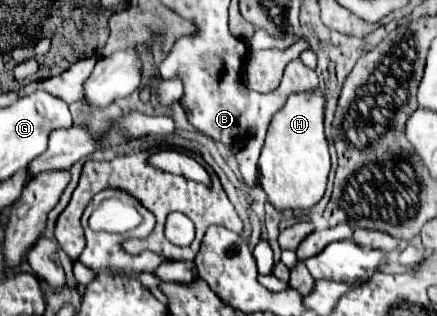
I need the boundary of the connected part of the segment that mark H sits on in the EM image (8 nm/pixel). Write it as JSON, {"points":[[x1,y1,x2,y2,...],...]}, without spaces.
{"points":[[306,90,290,94,284,106,268,124,264,148,258,160,258,180,268,200,278,210,292,210,296,206,314,206,326,190,330,172,330,152,324,134,324,106,322,90]]}

